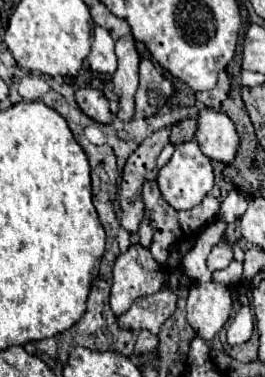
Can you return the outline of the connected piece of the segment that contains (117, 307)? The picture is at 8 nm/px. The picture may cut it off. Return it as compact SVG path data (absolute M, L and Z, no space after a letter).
M132 245L126 253L118 255L114 269L112 269L112 293L110 293L110 307L116 317L126 313L130 305L144 295L152 295L164 287L164 269L156 265L152 253L144 249L142 245Z

